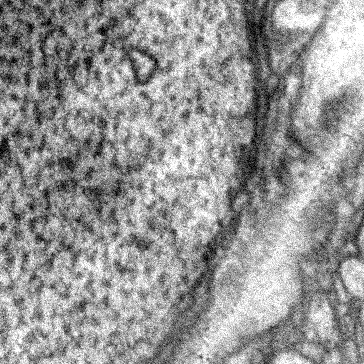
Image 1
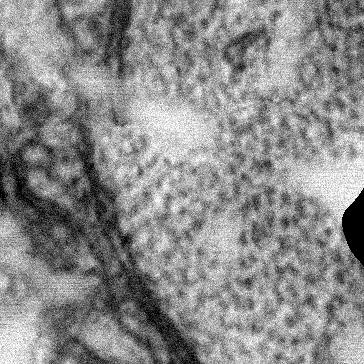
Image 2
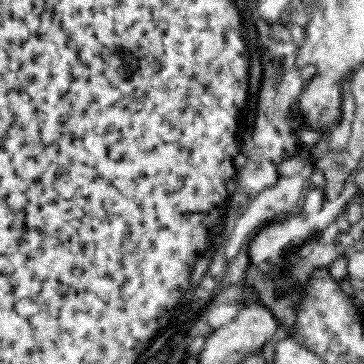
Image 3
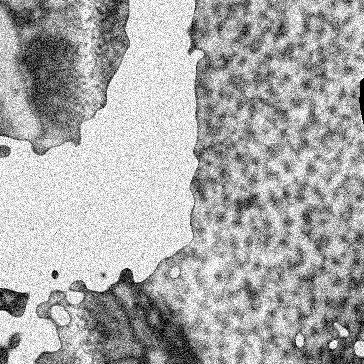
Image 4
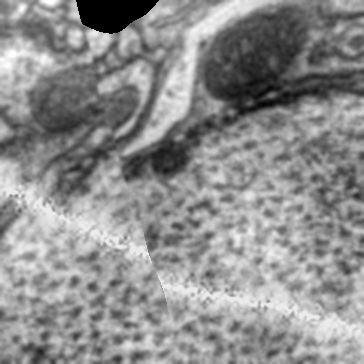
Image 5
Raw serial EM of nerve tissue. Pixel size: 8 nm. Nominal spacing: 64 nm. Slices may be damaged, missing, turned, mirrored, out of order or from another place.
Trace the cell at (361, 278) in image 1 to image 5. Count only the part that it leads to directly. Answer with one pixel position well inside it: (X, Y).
(74, 38)

